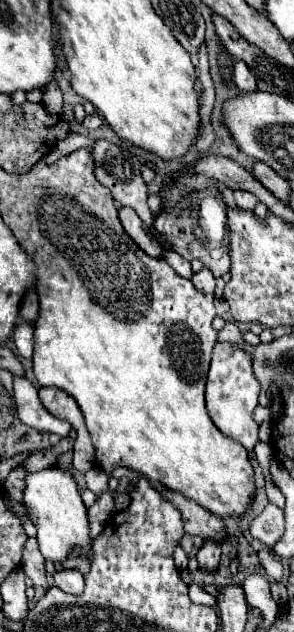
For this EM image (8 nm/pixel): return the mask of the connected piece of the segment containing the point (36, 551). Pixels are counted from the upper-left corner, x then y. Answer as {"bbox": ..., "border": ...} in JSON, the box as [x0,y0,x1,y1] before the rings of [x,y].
{"bbox":[22,538,48,590],"border":[[[28,538],[26,546],[24,546],[24,556],[22,556],[22,570],[34,582],[34,588],[44,588],[46,590],[48,580],[46,580],[44,564],[46,564],[46,560],[40,554],[40,548],[36,546],[36,538]]]}

